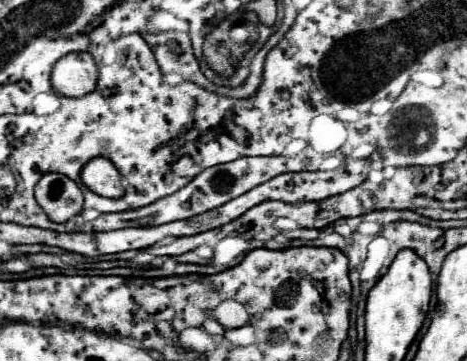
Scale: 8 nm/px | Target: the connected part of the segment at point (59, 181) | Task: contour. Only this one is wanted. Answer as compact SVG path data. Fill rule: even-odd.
M46 173L38 181L34 195L38 205L56 223L64 223L72 215L78 215L84 203L84 195L80 187L72 179L60 173Z

